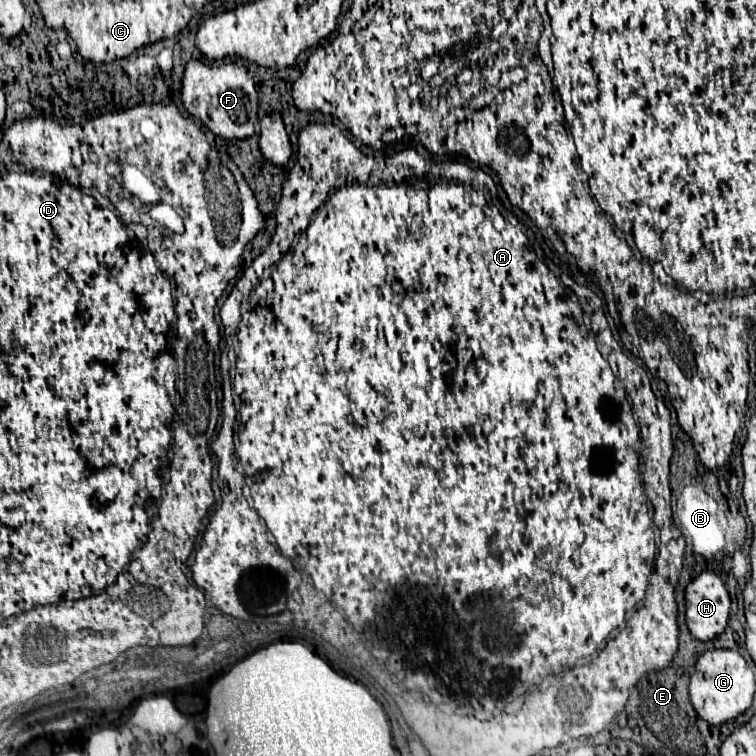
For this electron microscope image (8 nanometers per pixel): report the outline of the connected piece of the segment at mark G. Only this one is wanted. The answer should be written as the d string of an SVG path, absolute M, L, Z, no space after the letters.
M707 649L695 661L695 673L689 679L691 705L701 719L711 725L721 725L747 711L755 695L755 675L741 653L733 649Z

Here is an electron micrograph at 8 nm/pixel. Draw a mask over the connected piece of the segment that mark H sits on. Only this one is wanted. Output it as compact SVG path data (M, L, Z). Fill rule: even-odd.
M713 571L699 573L685 587L685 623L699 641L711 641L725 631L729 607L729 593Z

